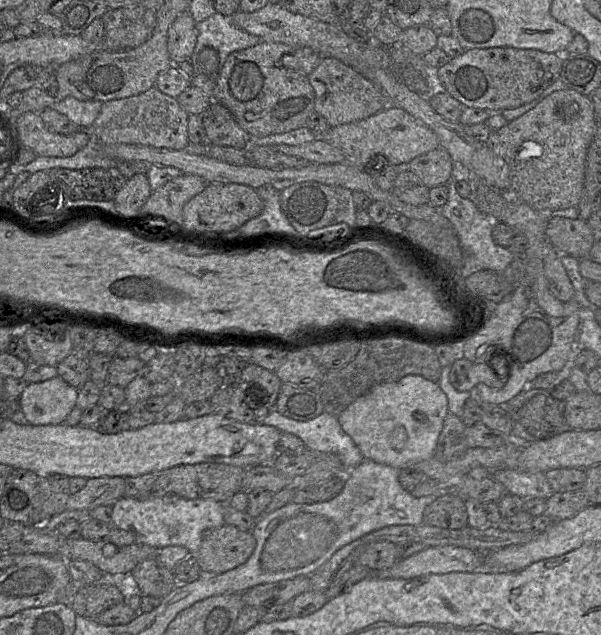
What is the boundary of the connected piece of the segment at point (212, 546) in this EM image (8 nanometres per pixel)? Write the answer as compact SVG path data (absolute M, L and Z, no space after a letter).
M223 525L208 531L196 554L202 575L218 575L244 564L256 541L251 531Z

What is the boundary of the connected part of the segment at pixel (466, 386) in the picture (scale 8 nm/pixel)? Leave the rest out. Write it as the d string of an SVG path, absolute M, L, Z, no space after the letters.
M465 358L457 359L449 372L450 384L460 392L467 392L482 383L490 388L500 389L504 381L490 366L490 362L475 364Z

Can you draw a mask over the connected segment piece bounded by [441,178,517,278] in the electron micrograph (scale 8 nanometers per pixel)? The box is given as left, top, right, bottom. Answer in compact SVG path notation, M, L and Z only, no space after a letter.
M452 178L444 185L448 186L448 200L441 207L441 213L452 224L464 252L462 278L478 271L492 271L503 274L517 256L508 248L504 248L494 242L492 236L494 221L483 214L471 198L463 198L458 194L455 178Z

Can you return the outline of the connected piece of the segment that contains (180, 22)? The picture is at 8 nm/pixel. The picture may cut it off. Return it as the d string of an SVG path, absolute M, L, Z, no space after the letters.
M188 11L177 16L168 30L167 49L173 65L189 60L197 42L196 23Z

